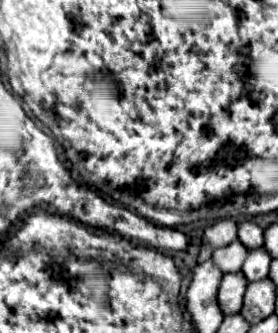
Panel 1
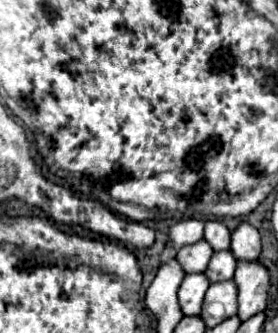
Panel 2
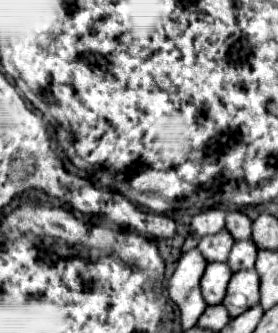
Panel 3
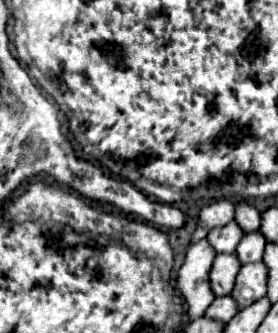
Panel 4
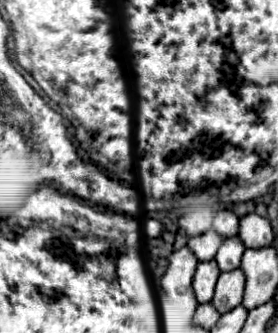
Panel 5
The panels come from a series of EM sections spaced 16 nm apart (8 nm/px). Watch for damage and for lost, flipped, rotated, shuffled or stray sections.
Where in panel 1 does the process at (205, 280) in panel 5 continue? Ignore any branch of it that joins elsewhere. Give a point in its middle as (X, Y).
(233, 287)

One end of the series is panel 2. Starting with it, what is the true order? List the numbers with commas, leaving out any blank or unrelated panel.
2, 3, 4, 1, 5

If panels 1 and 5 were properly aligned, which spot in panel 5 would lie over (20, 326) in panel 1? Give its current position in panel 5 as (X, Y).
(19, 304)

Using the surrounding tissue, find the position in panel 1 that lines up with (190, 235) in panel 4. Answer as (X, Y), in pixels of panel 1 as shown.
(194, 257)

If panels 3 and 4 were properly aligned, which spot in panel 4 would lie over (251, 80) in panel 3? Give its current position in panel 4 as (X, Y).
(263, 74)

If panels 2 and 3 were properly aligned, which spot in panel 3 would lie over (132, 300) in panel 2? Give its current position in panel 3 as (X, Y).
(153, 292)

